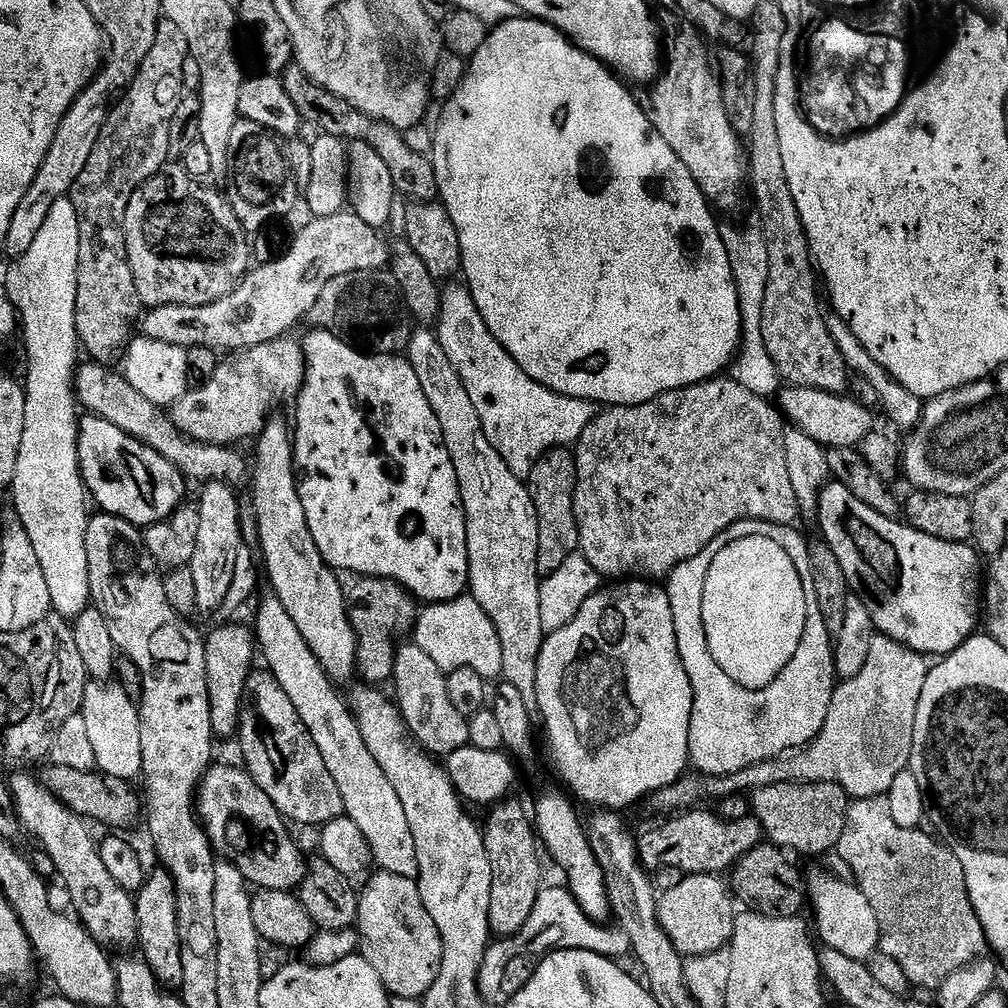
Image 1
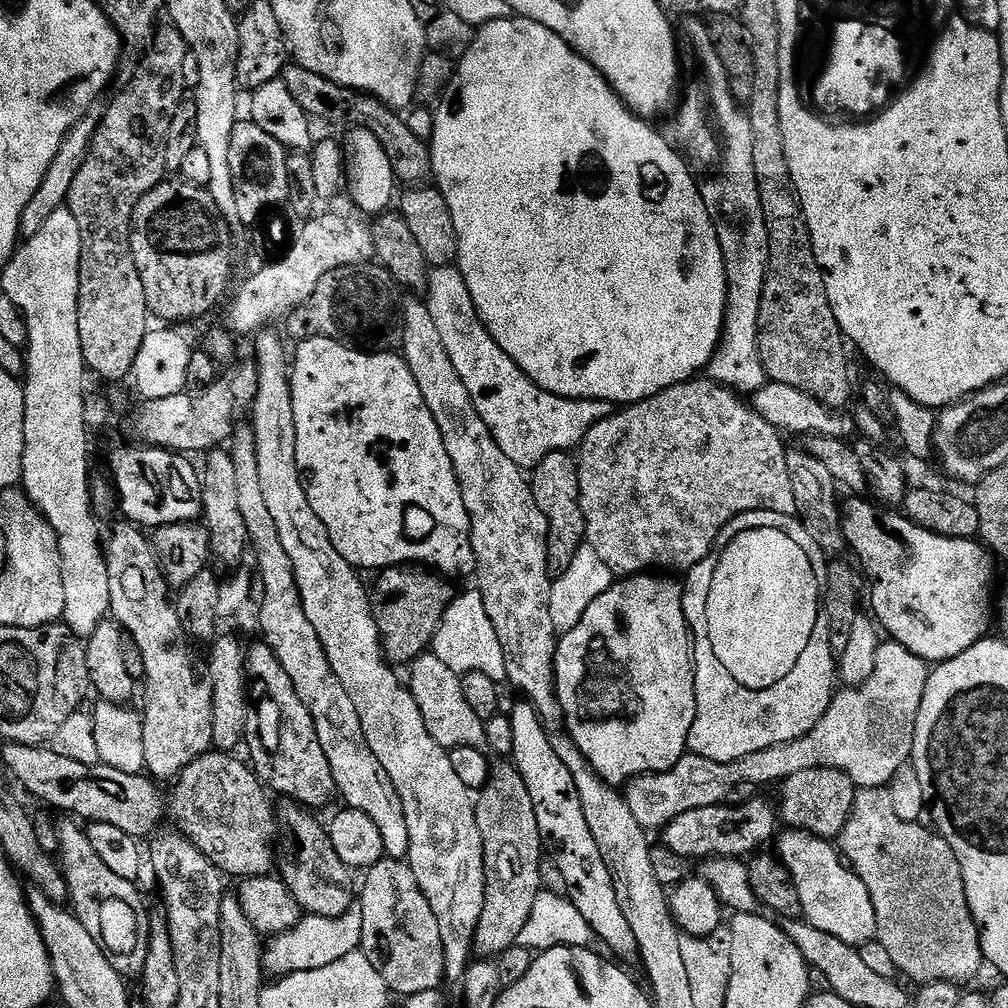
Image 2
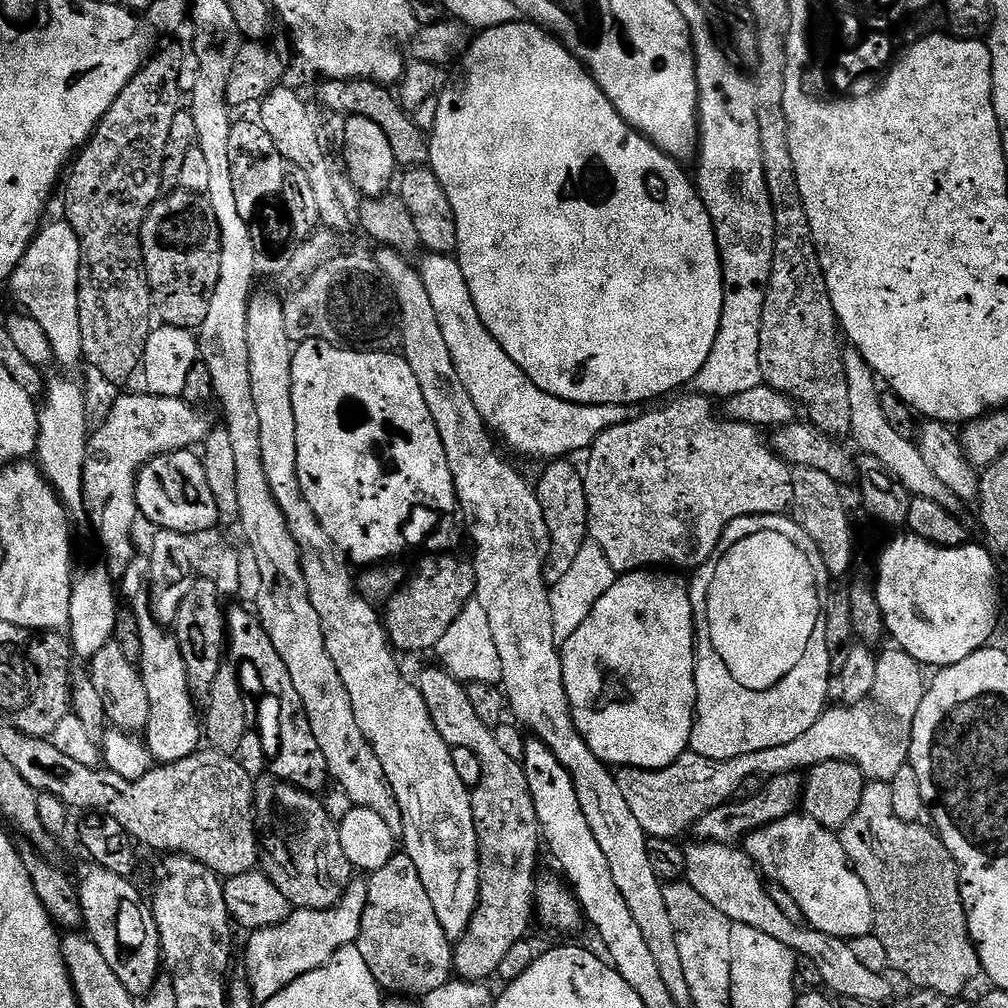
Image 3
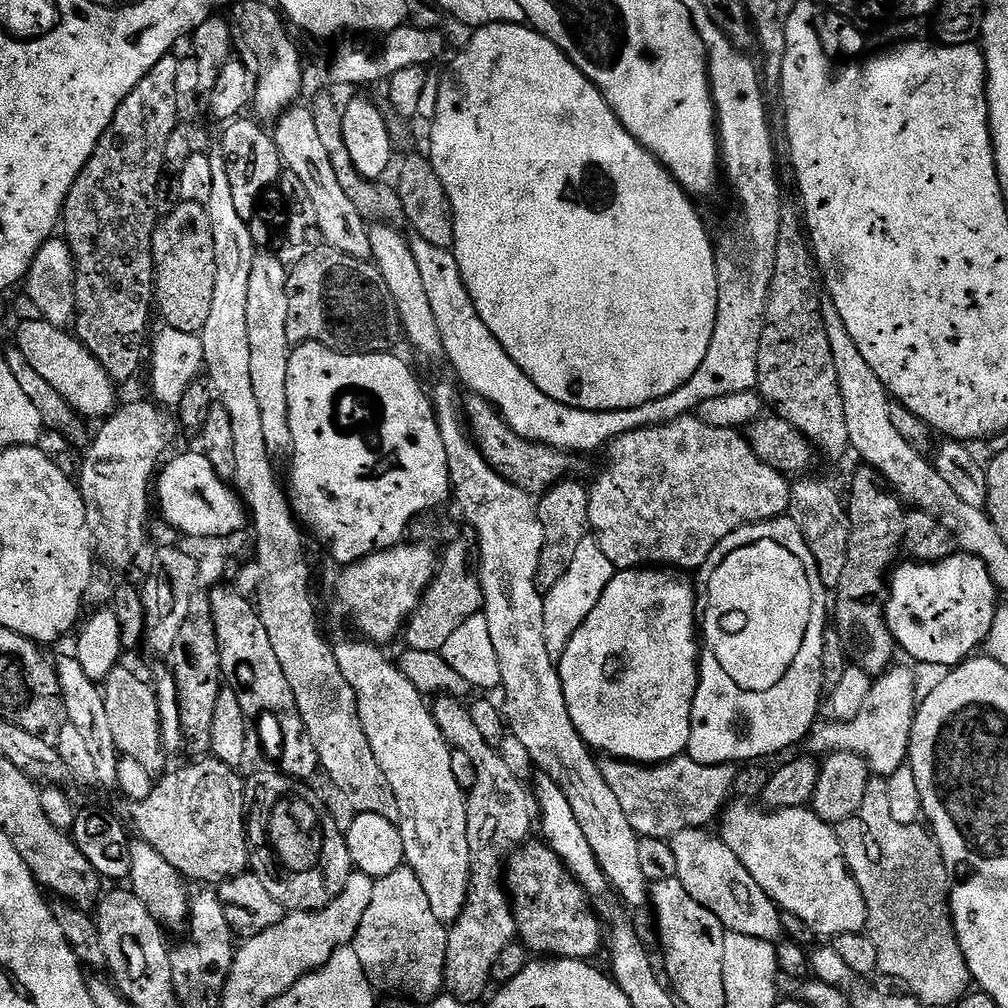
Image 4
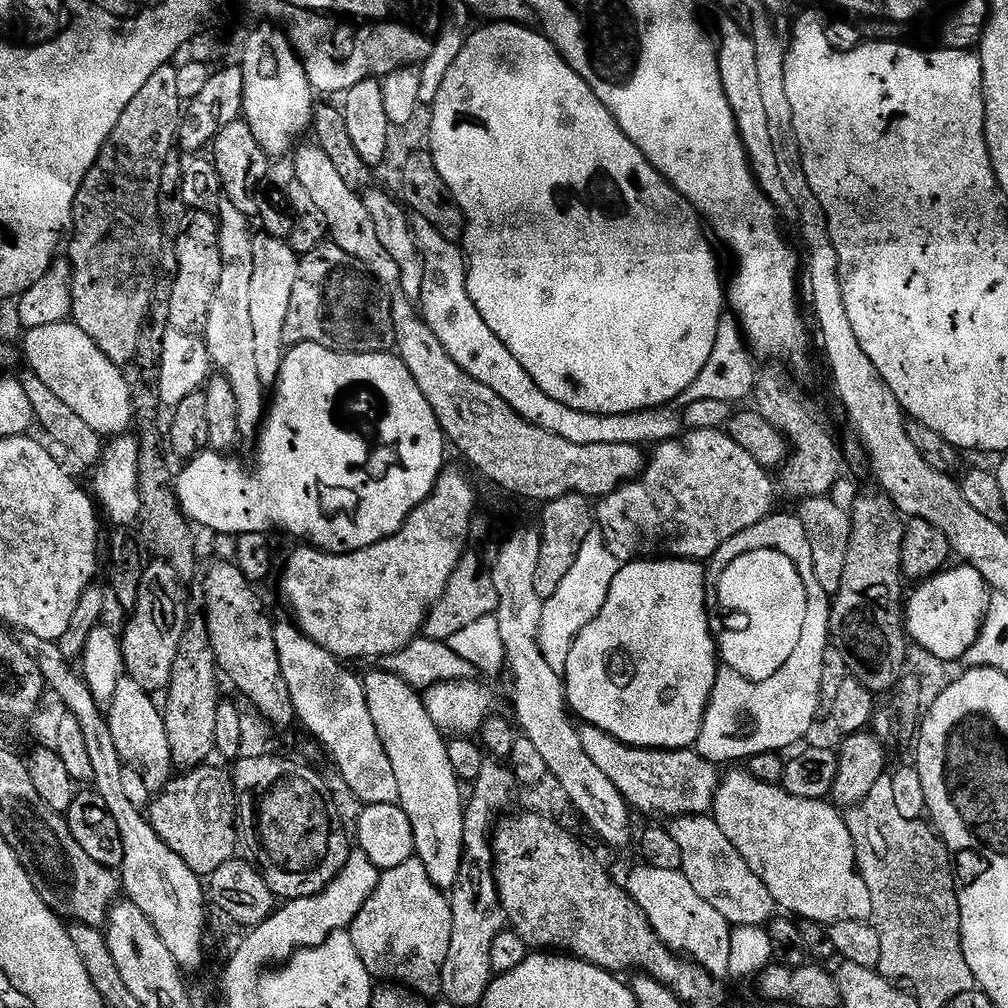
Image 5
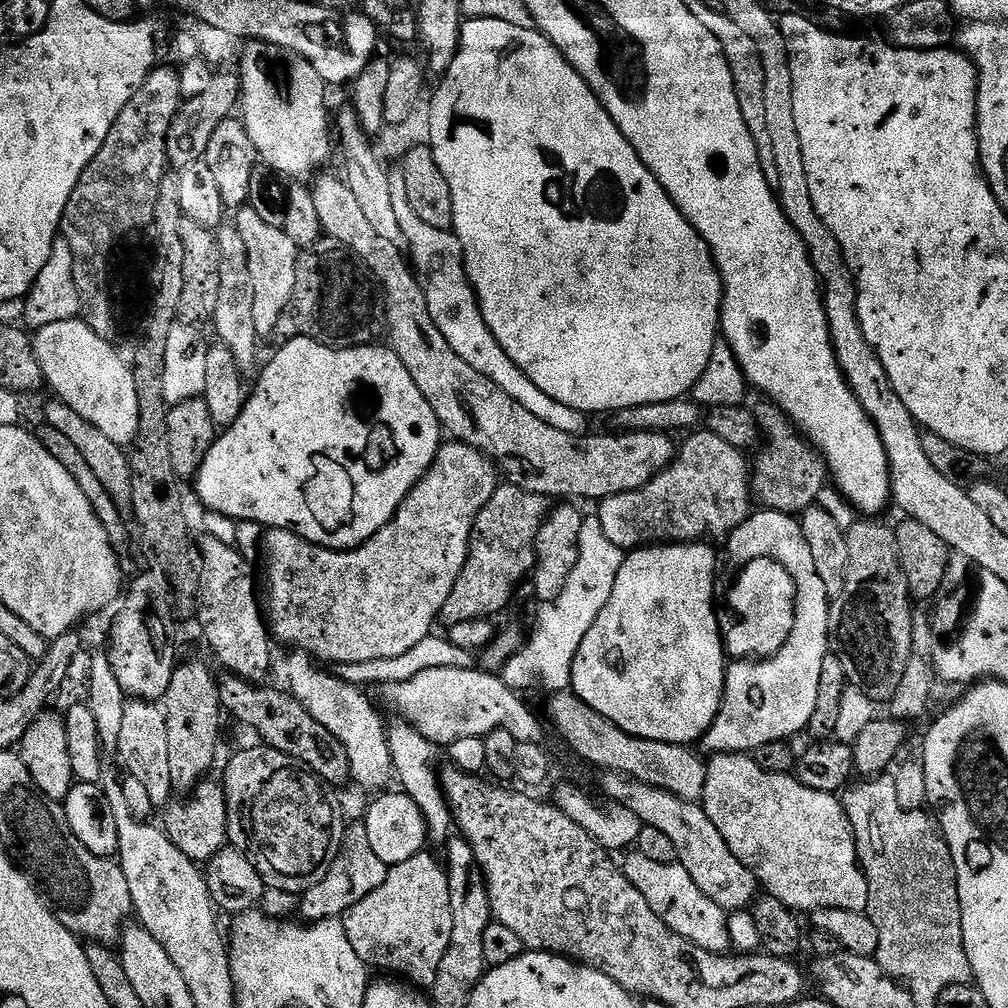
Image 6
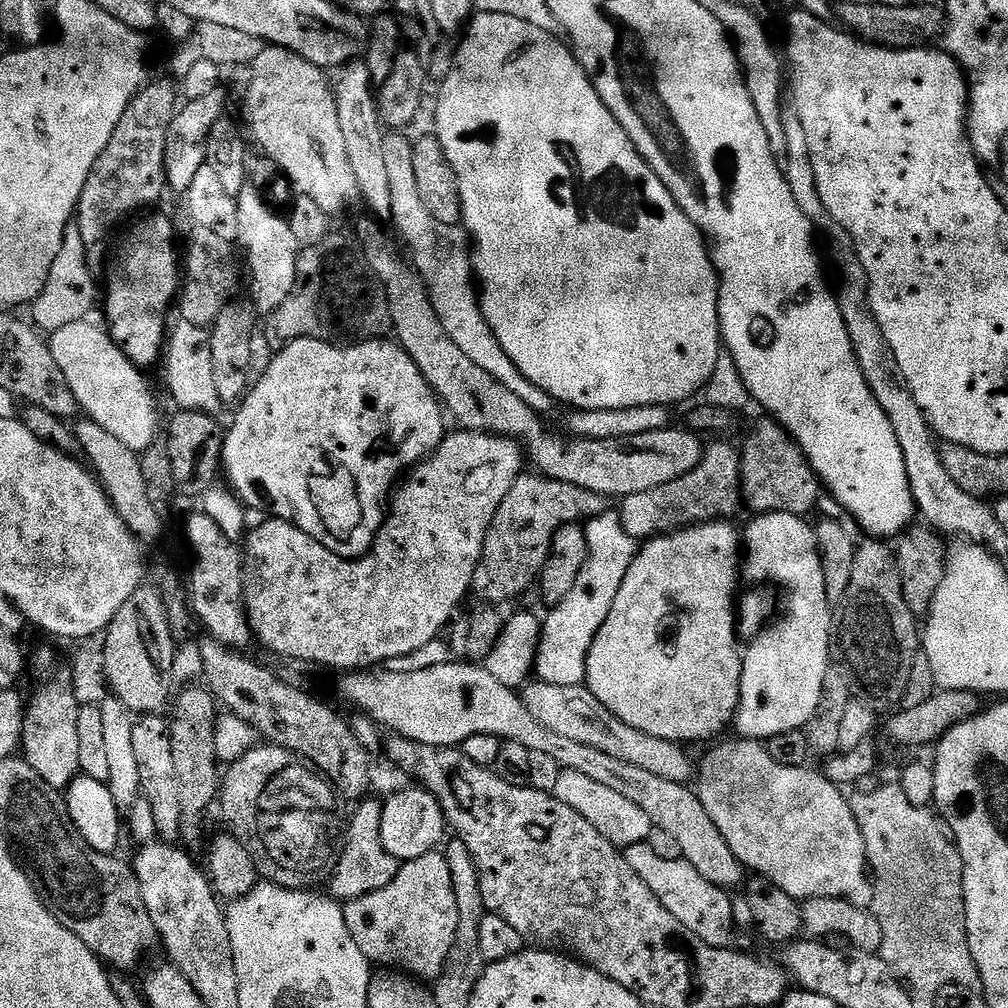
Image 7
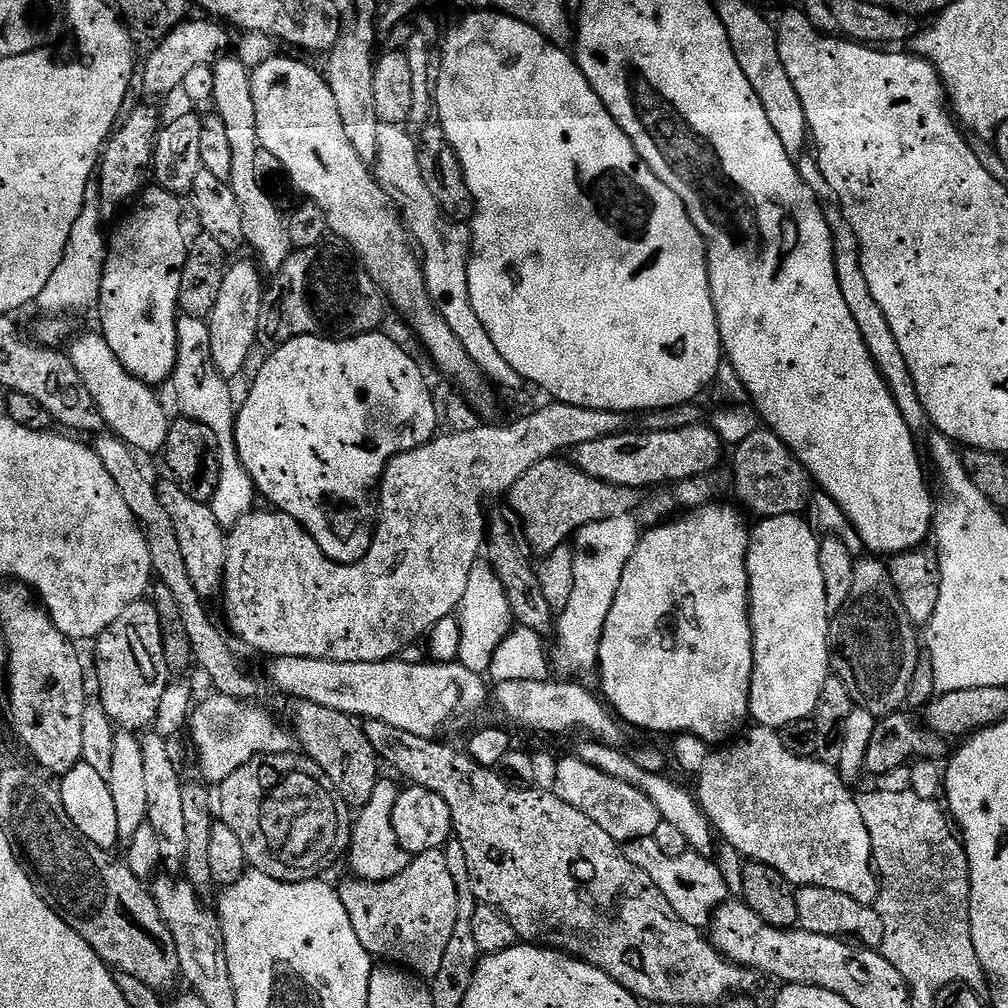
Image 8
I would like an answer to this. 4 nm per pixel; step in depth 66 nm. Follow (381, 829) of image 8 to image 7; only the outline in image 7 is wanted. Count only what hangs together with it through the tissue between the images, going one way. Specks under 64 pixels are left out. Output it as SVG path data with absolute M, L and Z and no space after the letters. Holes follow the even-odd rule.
M367 800L355 805L356 813L353 814L349 824L347 821L346 831L342 836L342 847L330 872L330 877L332 876L330 892L340 902L357 900L374 890L382 890L382 886L386 886L402 871L401 861L395 860L380 841L381 801Z

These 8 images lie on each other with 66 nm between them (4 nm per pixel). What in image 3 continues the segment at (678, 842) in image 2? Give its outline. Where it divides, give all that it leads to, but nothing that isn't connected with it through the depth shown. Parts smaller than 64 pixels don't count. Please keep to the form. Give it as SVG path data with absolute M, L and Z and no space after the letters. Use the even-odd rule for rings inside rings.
M787 772L781 776L765 779L762 790L758 790L754 798L729 802L702 814L702 818L698 818L698 822L694 825L695 839L713 844L739 845L748 839L751 832L757 832L759 828L765 828L782 818L793 815L803 795L804 780L799 772Z

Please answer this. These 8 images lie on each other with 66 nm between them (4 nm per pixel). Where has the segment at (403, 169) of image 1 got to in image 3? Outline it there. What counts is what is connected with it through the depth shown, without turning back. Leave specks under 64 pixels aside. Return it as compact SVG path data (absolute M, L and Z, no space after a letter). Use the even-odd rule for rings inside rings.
M329 80L323 81L324 85L317 90L316 96L329 108L332 112L341 112L341 117L347 118L351 116L361 116L368 118L374 122L386 134L387 141L390 142L390 147L394 152L394 158L397 165L401 169L419 168L429 163L428 146L430 143L429 137L415 125L411 115L404 111L404 107L399 102L395 95L391 96L389 89L381 84L375 84L372 80Z

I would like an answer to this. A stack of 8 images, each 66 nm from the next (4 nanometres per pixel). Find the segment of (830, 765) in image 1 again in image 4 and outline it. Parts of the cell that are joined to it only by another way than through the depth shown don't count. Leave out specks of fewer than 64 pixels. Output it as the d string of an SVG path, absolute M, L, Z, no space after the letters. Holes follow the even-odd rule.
M893 666L883 676L875 677L870 698L866 698L866 706L862 706L862 714L858 714L858 718L832 724L821 723L807 737L807 751L812 754L854 752L867 761L869 769L877 777L889 778L906 764L917 707L916 680L911 670ZM687 754L647 766L608 758L603 761L602 767L606 782L610 782L618 802L622 802L622 810L626 810L630 826L634 826L637 836L653 836L665 841L686 828L711 825L711 820L715 816L717 819L729 803L738 775L737 765L699 764Z

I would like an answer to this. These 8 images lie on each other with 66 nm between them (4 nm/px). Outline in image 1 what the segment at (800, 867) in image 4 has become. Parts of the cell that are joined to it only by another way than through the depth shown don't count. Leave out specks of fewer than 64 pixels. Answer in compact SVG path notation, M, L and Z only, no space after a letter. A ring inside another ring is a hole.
M835 874L827 875L810 880L810 908L816 911L816 928L827 947L846 954L846 958L867 962L880 947L878 914L874 914L874 906L870 906L866 894L855 883Z

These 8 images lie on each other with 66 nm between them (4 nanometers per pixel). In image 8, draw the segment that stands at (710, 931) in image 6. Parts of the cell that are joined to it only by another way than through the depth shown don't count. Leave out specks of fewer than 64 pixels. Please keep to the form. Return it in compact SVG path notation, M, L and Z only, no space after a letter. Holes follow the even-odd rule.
M631 840L623 845L622 851L630 863L648 877L649 882L664 896L672 913L680 920L698 929L709 923L713 912L729 899L730 893L719 866L711 859L699 854L685 854L680 857L666 857L654 840Z

